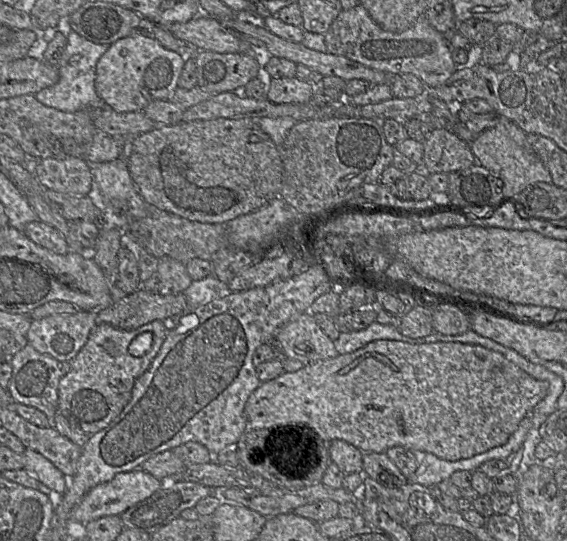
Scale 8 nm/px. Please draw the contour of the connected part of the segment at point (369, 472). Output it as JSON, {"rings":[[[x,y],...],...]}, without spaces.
{"rings":[[[385,452],[364,453],[362,474],[387,488],[399,488],[408,483],[407,477]]]}

